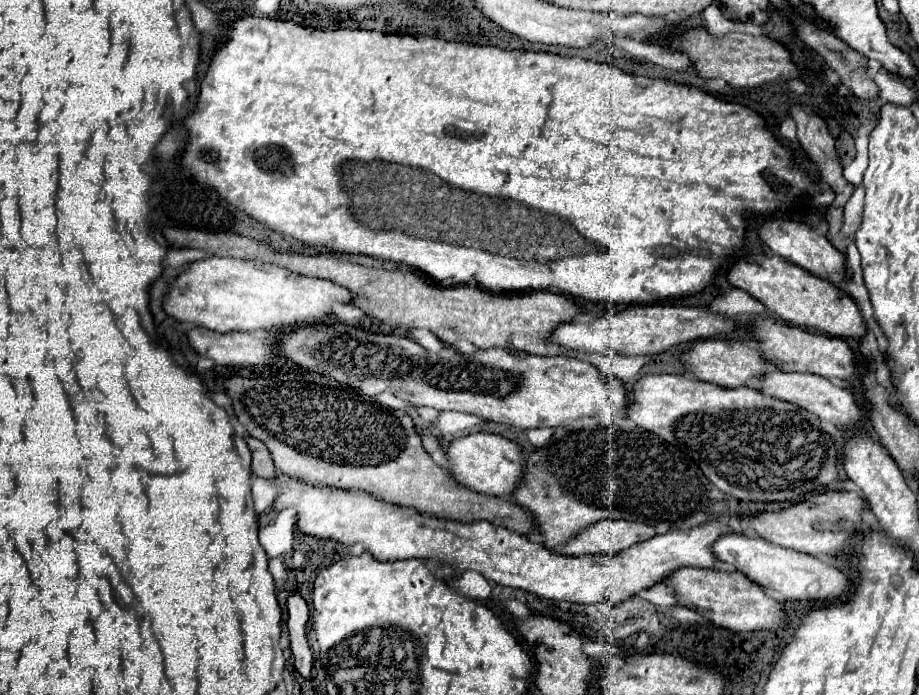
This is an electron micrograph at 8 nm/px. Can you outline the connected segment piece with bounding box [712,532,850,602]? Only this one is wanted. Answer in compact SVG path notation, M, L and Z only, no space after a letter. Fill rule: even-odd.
M730 532L722 536L714 544L712 550L722 562L734 566L738 572L746 574L752 582L778 594L784 600L826 602L826 600L836 600L850 590L850 580L838 568L828 566L814 556L788 550L788 548L780 548L776 544L768 544L766 540L760 540L760 538L748 538L744 534Z

